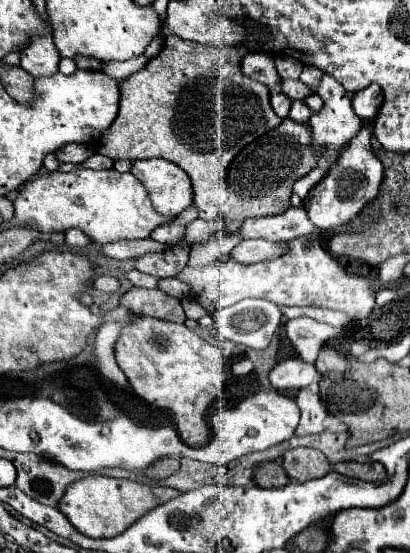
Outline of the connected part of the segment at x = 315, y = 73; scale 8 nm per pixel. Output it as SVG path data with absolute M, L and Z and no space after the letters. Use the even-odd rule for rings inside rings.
M305 66L303 68L303 72L301 72L301 82L303 84L307 84L309 88L311 88L311 92L315 94L317 92L317 88L319 88L319 80L321 80L321 76L323 76L323 72L319 70L319 68L313 68L313 66Z

